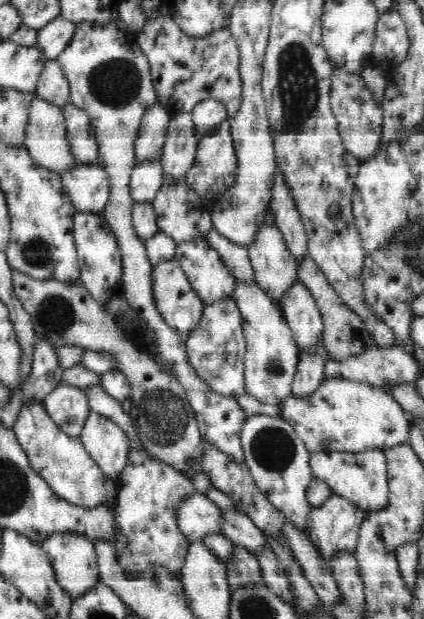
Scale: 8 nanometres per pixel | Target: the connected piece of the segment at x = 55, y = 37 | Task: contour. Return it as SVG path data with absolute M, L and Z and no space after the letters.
M58 16L38 31L35 46L42 52L42 55L55 60L71 41L77 27L77 24Z

